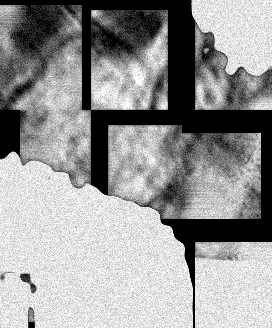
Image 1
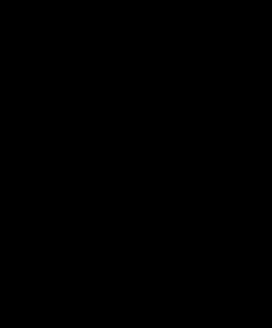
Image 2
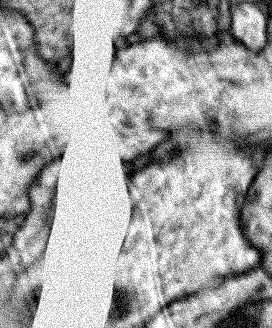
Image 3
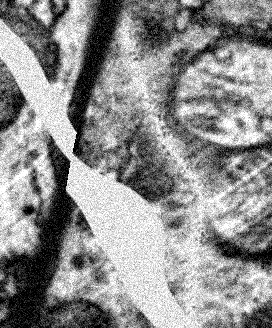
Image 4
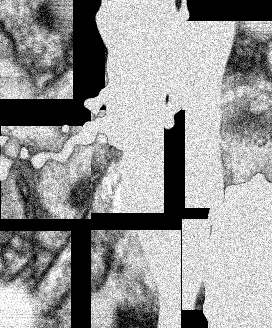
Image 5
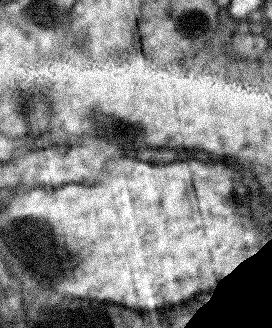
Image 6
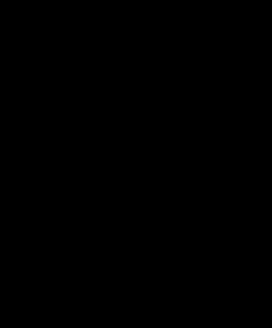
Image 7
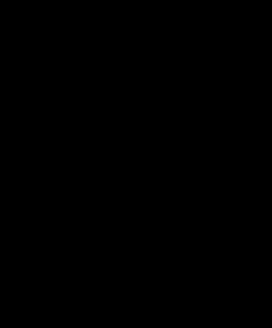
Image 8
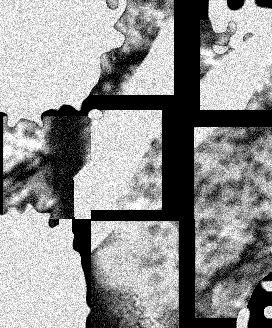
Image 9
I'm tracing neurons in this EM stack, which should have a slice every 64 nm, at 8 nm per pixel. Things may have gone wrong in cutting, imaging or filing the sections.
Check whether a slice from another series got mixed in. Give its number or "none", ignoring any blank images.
4

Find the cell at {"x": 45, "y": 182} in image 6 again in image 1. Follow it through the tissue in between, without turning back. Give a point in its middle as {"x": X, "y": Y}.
{"x": 203, "y": 97}

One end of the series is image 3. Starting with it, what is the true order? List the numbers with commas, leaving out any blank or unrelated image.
3, 5, 1, 6, 9

